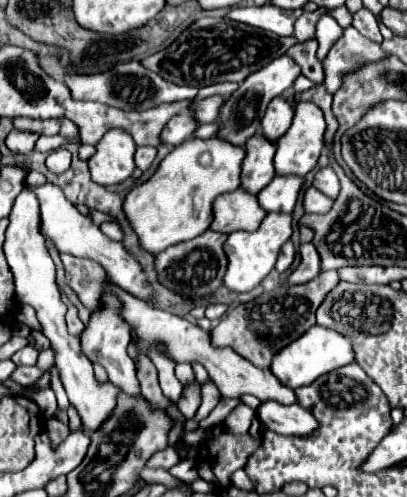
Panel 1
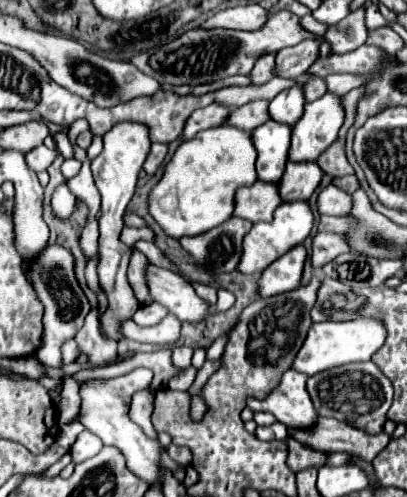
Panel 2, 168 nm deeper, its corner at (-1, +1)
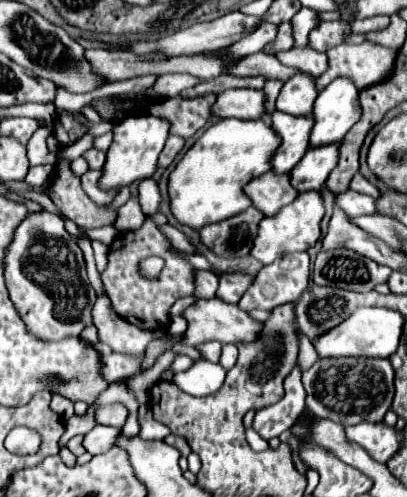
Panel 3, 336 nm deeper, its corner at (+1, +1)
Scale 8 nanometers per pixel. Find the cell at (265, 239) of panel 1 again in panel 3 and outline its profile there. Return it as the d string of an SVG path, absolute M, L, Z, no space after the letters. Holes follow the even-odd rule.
M302 192L296 196L296 200L288 206L284 206L284 210L280 210L276 216L272 218L264 218L258 226L258 234L254 238L254 246L252 246L252 256L256 260L260 260L262 264L272 264L274 260L282 258L284 254L290 252L302 252L308 250L316 244L316 240L320 238L320 220L324 216L324 204L320 198L320 192Z

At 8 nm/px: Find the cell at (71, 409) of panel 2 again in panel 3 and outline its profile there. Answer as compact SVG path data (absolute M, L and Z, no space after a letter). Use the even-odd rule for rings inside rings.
M38 212L22 220L4 258L4 278L10 300L36 336L62 340L66 336L80 336L80 332L92 324L90 310L96 294L88 282L76 238L64 230L64 222L56 214Z

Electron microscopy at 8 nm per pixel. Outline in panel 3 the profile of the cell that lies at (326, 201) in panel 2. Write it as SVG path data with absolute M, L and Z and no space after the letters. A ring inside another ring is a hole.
M344 190L336 194L336 206L340 206L348 216L362 216L362 214L374 214L374 198L354 192L354 190Z

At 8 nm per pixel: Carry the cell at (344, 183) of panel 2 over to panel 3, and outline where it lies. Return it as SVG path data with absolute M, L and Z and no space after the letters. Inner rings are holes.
M356 174L354 178L352 178L352 182L350 182L350 188L352 190L356 190L356 192L364 192L364 194L370 194L370 196L374 196L374 198L378 198L380 196L380 192L362 176L362 174Z

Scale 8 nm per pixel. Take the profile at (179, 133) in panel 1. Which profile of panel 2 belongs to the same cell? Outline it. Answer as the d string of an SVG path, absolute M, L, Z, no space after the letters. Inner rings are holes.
M212 102L212 104L196 110L196 112L188 118L184 136L186 136L186 138L192 138L192 136L198 134L200 130L214 128L214 126L222 126L222 124L226 124L228 116L230 116L230 106L220 104L220 102Z

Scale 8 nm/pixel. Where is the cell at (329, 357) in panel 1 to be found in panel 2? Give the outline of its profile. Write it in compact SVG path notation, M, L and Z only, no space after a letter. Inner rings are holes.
M356 318L356 320L348 320L348 322L320 322L320 324L312 324L310 332L308 332L308 340L302 344L302 350L298 352L298 358L294 360L294 370L304 372L308 376L314 376L322 370L340 366L340 364L350 364L350 362L366 362L372 358L372 354L376 354L384 342L386 342L386 326L382 324L382 320L374 320L374 318Z

